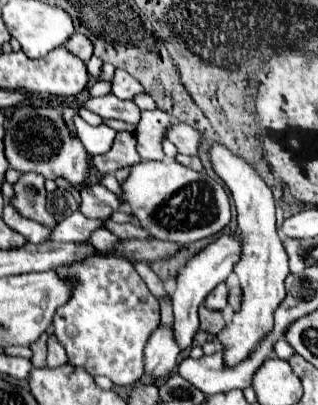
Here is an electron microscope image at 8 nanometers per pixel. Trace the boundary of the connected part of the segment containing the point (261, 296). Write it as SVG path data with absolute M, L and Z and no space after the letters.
M219 142L211 144L209 160L213 164L215 174L225 182L225 186L233 194L233 202L235 202L237 218L239 218L239 230L241 230L239 236L243 240L241 260L237 268L233 270L241 282L243 302L239 312L233 314L231 324L227 324L217 334L217 340L223 346L225 366L237 366L273 330L273 314L285 300L283 282L289 274L289 266L287 266L287 252L281 246L277 226L275 226L275 200L269 186L263 182L257 170L253 170L253 166L245 158L237 156L225 144L219 144Z

